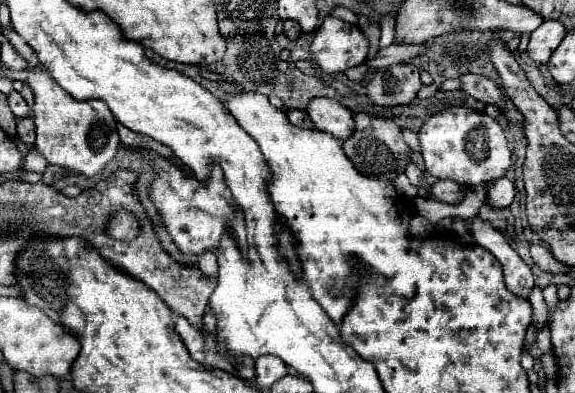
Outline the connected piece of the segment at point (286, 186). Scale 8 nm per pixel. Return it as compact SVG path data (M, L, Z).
M236 92L224 96L224 106L232 112L240 128L244 128L260 146L262 156L270 168L272 180L268 182L268 192L274 202L278 216L288 220L296 240L298 240L298 256L302 260L304 280L308 282L312 296L324 308L324 312L334 320L340 322L342 316L348 312L354 296L354 272L348 268L348 256L356 254L366 264L372 264L372 270L384 274L386 278L394 278L406 260L408 254L408 222L414 214L414 204L410 198L400 194L390 182L386 180L372 180L362 176L350 160L346 160L340 140L332 138L326 132L318 130L300 130L292 126L282 110L272 106L266 96L256 92Z

